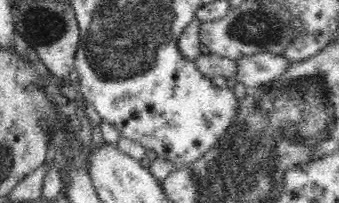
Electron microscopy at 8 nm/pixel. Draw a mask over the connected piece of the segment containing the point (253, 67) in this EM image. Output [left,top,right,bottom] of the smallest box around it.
[234,52,290,88]

